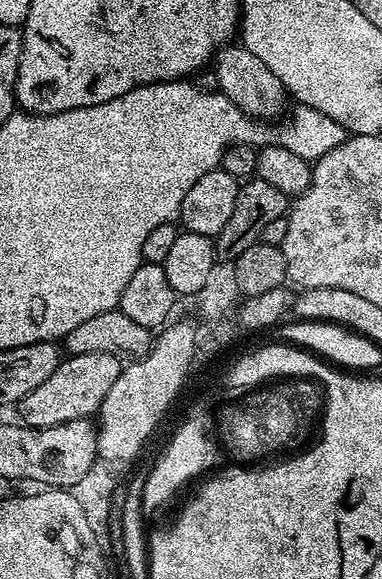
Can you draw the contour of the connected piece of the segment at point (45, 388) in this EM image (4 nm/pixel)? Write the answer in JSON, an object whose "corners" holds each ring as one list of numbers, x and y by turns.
{"corners":[[82,353,61,358,58,369,38,385,18,404,19,422,26,427,49,427,62,425,66,421,88,419,99,412,102,401,110,389,114,389,114,381,118,381,122,370,121,356,115,353]]}

